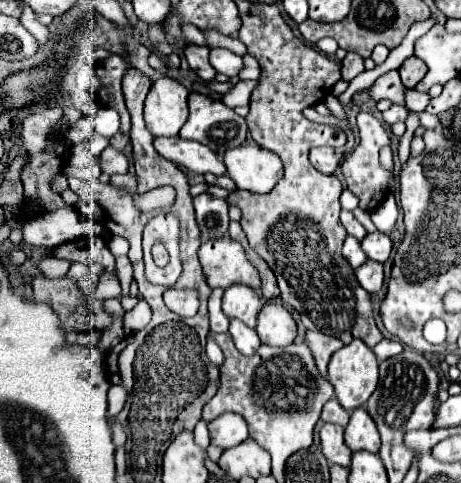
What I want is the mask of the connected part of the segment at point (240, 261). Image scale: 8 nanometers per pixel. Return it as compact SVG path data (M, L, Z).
M229 235L221 239L209 239L199 247L199 261L211 287L229 287L233 283L245 283L259 289L261 277L253 263L247 259L239 241Z

